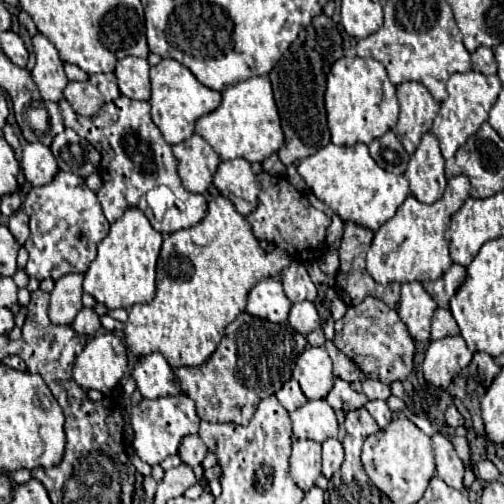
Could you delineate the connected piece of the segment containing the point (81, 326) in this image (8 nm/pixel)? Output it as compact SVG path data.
M81 308L81 312L77 314L77 318L71 324L79 334L95 334L101 328L101 318L93 308Z

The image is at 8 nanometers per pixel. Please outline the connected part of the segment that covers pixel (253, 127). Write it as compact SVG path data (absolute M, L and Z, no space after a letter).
M249 78L227 88L219 108L195 122L195 132L205 138L223 160L245 158L247 162L263 162L263 158L277 152L283 146L283 132L269 78Z

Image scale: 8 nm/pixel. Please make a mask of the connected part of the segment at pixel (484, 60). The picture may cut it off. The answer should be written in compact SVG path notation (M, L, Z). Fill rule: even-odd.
M477 48L473 54L471 54L471 60L473 60L473 70L475 72L481 72L481 74L497 74L497 64L495 64L495 58L493 58L493 50L491 48Z

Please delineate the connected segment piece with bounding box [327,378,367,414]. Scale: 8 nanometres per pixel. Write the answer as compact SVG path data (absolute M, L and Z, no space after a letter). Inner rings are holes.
M335 378L335 386L333 386L333 390L329 392L329 396L327 396L327 402L329 402L329 406L333 406L333 410L335 412L351 412L351 410L357 410L357 408L361 408L363 404L365 404L365 396L363 394L357 394L347 382L343 382L341 378Z

